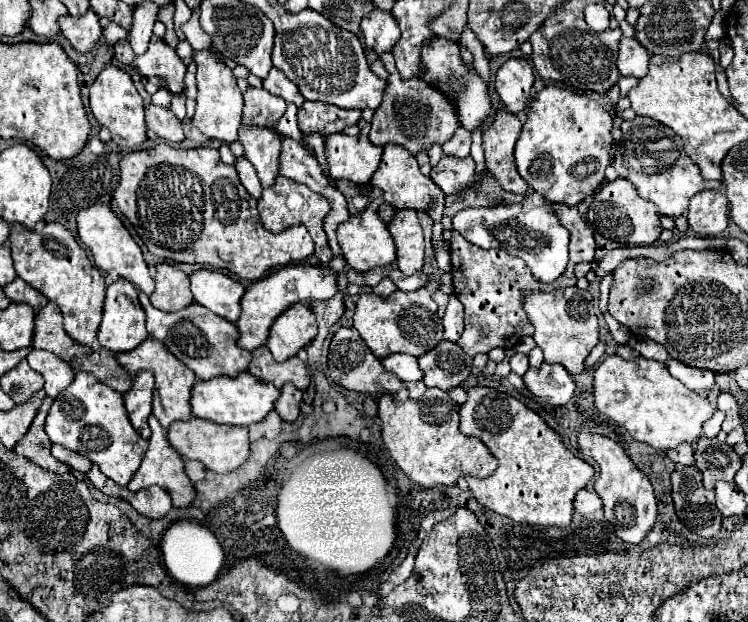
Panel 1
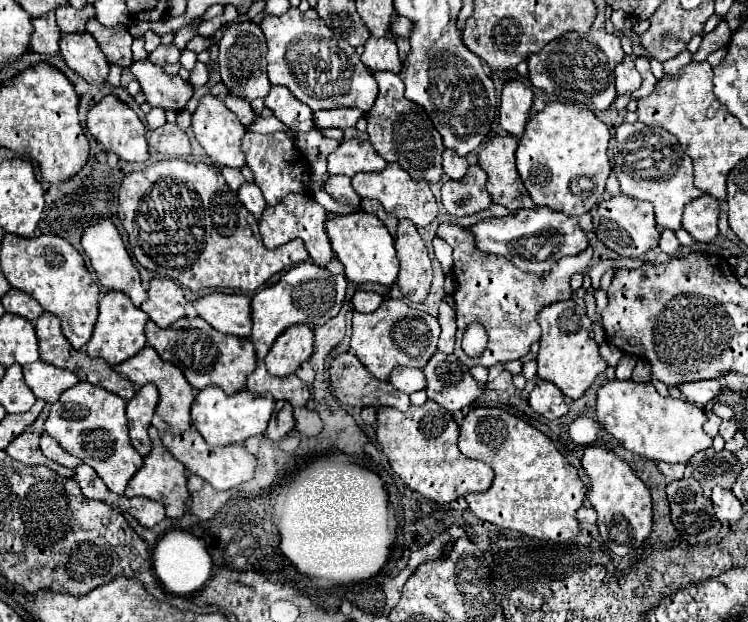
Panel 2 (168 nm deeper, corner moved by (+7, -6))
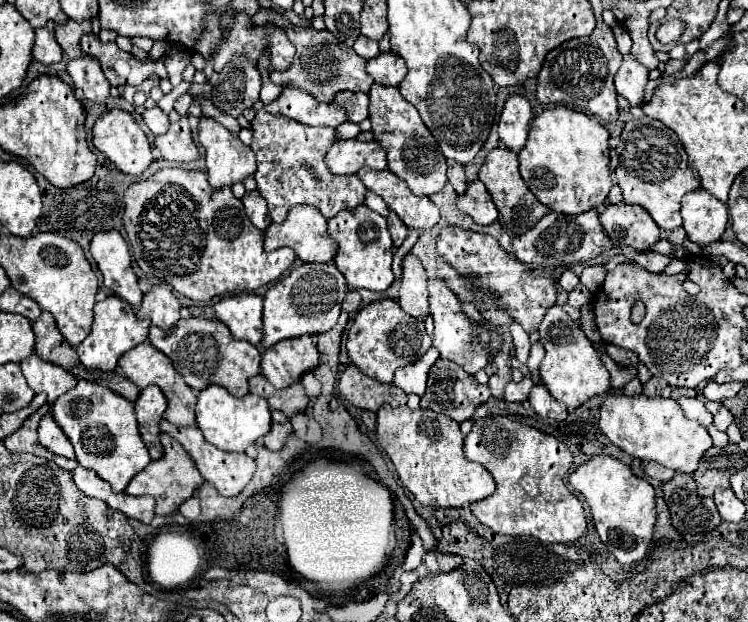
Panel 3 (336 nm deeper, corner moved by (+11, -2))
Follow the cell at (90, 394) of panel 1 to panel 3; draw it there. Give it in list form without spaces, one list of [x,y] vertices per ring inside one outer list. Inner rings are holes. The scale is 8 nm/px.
[[[79,380],[75,388],[59,396],[59,400],[51,406],[51,412],[59,428],[71,440],[77,462],[95,470],[99,478],[111,484],[113,492],[123,492],[129,480],[151,462],[151,456],[139,434],[133,404],[121,394],[95,382]]]

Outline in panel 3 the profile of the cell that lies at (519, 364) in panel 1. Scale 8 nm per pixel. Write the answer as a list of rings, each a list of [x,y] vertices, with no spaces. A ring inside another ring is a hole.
[[[527,376],[521,382],[509,382],[505,386],[505,400],[507,402],[523,402],[529,396],[531,388],[533,388],[533,382]]]

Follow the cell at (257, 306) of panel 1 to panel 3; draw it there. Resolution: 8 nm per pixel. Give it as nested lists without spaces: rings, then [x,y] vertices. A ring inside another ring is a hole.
[[[301,264],[301,266],[293,268],[291,274],[281,278],[263,296],[263,340],[261,340],[261,346],[269,348],[269,346],[273,346],[281,340],[287,340],[287,338],[297,338],[303,334],[319,334],[319,332],[333,328],[339,320],[341,302],[347,292],[345,288],[347,288],[345,278],[333,264]]]

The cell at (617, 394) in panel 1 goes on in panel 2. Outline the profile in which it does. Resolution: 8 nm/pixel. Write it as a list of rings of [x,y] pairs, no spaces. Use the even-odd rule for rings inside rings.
[[[613,380],[597,392],[599,424],[627,450],[655,462],[689,462],[693,454],[707,450],[713,438],[703,430],[705,412],[679,398],[663,398],[653,384]]]

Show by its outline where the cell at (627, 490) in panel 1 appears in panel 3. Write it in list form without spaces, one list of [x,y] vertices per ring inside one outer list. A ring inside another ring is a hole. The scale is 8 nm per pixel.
[[[597,454],[583,462],[571,476],[571,488],[581,492],[591,508],[591,516],[595,522],[595,530],[601,542],[613,552],[613,556],[621,564],[633,564],[645,558],[649,542],[653,538],[653,524],[655,524],[655,492],[653,486],[637,478],[627,464],[621,460]]]

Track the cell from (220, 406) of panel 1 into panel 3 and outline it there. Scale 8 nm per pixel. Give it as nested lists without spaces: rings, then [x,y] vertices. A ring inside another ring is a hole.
[[[209,386],[197,396],[197,426],[201,428],[205,440],[221,450],[243,452],[249,444],[257,442],[271,428],[271,408],[265,404],[265,398],[257,394],[245,394],[243,398],[231,396],[221,386]]]

